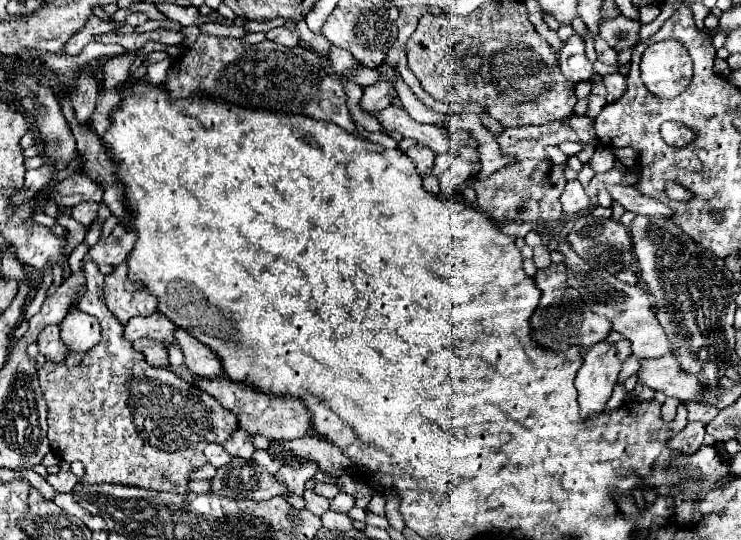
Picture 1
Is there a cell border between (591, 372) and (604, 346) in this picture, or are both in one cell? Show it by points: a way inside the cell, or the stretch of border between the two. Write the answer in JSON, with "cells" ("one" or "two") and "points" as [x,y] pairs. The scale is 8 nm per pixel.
{"cells":"one","points":[[591,358]]}

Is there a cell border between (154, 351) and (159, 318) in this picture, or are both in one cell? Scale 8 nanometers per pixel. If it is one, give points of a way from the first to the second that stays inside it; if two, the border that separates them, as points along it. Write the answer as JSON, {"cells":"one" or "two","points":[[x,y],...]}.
{"cells":"two","points":[[131,343],[134,343],[136,340],[139,340],[143,337],[148,337],[152,340],[163,343]]}

